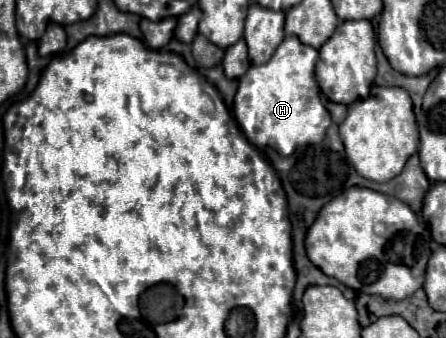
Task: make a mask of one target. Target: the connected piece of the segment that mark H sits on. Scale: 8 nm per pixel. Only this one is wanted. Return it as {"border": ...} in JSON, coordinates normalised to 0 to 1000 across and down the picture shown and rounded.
{"border":[[[641,109],[632,133],[619,145],[619,157],[605,169],[605,180],[587,192],[565,192],[552,216],[552,228],[538,234],[534,275],[525,287],[525,346],[552,399],[552,411],[570,435],[610,435],[628,459],[655,459],[664,435],[677,429],[709,429],[731,405],[731,382],[744,364],[740,328],[717,299],[717,257],[704,228],[713,151],[695,133],[673,127],[668,109]]]}

